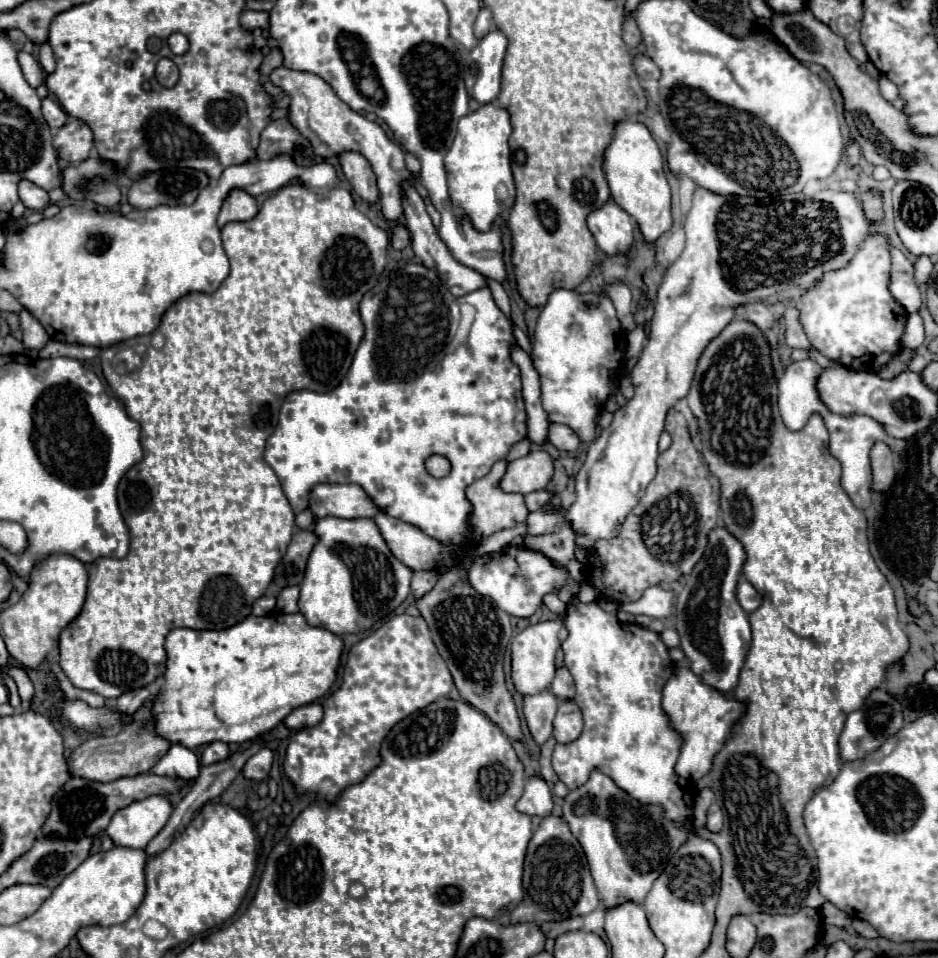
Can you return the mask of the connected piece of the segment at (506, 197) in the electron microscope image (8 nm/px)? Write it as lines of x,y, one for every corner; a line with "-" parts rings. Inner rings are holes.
496,103
480,105
476,111
458,121
456,139
444,157
448,171
448,187
452,201
466,211
478,231
488,231
490,225
502,215
502,205
514,205
514,181
510,171
510,115

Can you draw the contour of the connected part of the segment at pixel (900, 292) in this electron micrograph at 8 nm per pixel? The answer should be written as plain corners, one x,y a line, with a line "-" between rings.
890,247
890,255
892,255
892,283
890,283
892,297
900,303
900,307
906,309
906,313
914,313
920,309
922,299
914,283
912,263
896,247

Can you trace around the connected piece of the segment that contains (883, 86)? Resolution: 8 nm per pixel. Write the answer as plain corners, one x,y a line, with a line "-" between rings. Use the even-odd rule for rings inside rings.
884,75
880,77
880,93
882,93
882,97
884,97
886,101
894,101
894,99
898,97
896,85
894,85
890,79
886,79

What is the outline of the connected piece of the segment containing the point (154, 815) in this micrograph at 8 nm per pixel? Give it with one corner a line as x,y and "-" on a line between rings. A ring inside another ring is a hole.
152,795
120,809
104,831
116,847
144,849
166,825
172,805
162,795

